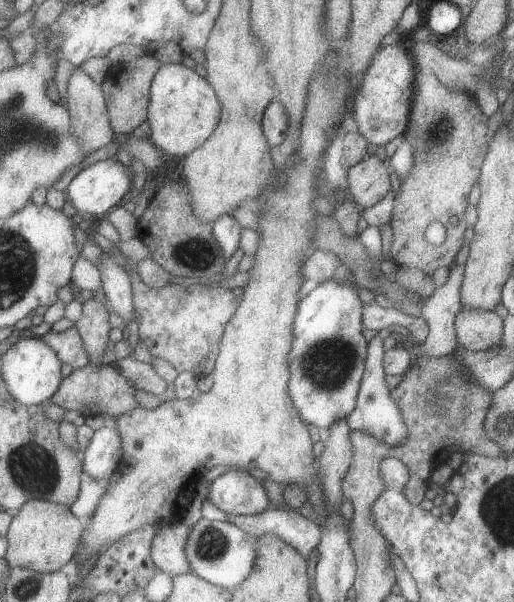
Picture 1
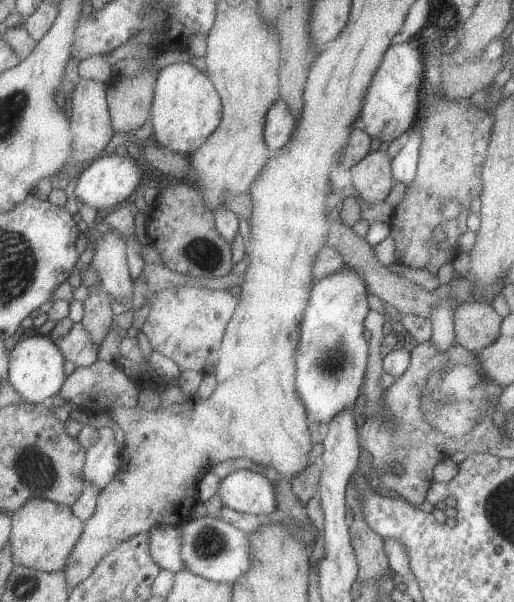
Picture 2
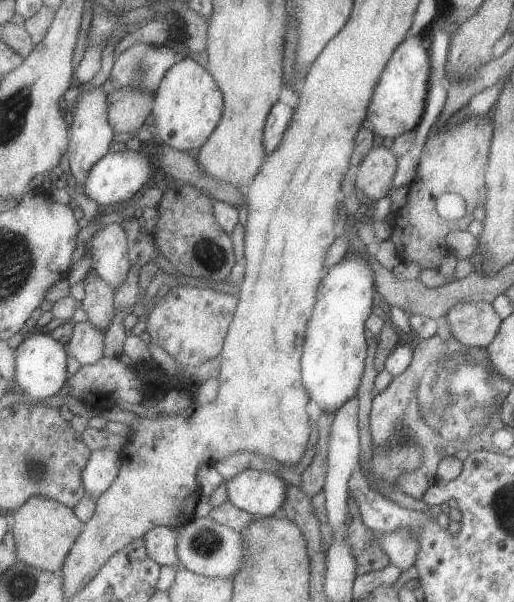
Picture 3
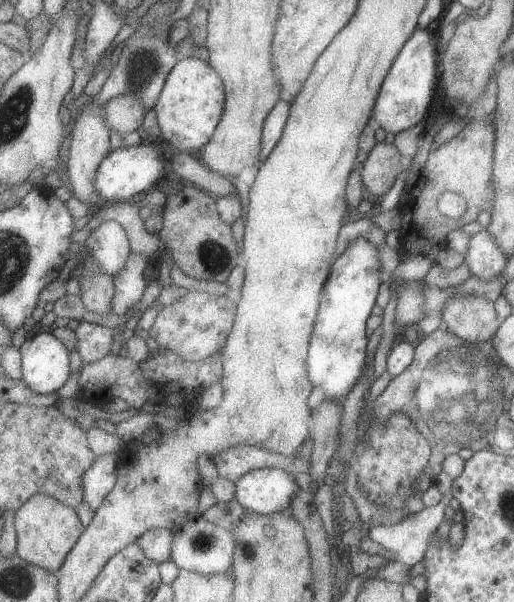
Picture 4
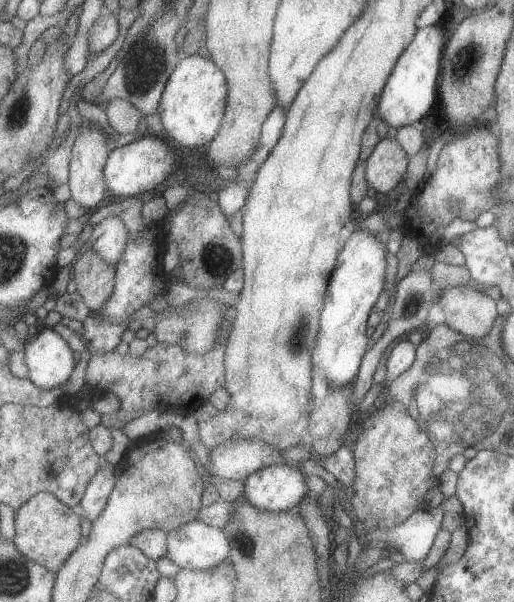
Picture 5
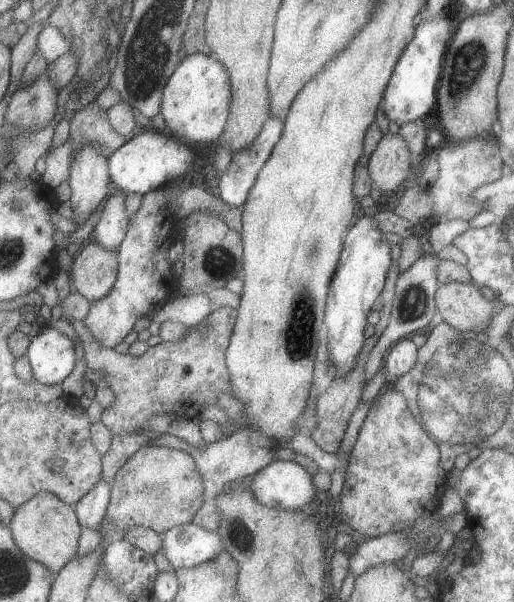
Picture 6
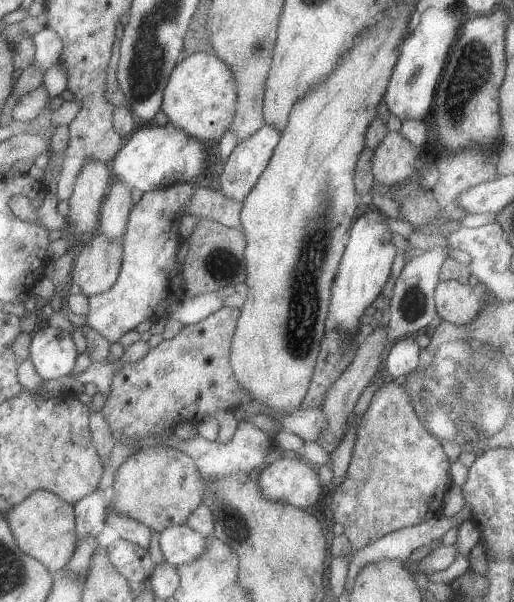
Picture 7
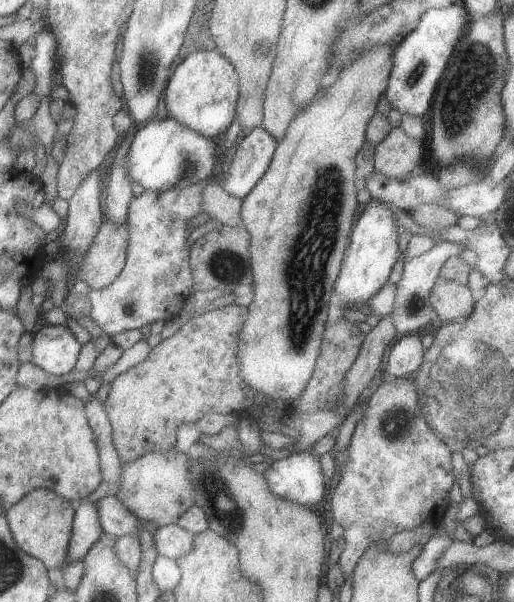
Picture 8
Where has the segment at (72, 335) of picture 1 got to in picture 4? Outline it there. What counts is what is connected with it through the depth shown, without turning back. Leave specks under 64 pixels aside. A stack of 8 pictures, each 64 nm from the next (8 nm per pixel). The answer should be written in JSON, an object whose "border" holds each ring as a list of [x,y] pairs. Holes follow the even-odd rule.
{"border":[[[81,320],[76,333],[79,344],[75,350],[84,360],[83,364],[86,364],[101,360],[113,352],[118,330],[117,327],[112,329]]]}

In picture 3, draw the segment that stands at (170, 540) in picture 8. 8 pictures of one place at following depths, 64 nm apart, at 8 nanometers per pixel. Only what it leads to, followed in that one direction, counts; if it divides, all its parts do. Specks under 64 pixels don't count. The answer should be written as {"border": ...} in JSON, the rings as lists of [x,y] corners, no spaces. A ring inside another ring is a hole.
{"border":[[[209,516],[193,518],[178,531],[177,554],[180,567],[208,577],[235,578],[244,563],[244,540],[239,531]]]}

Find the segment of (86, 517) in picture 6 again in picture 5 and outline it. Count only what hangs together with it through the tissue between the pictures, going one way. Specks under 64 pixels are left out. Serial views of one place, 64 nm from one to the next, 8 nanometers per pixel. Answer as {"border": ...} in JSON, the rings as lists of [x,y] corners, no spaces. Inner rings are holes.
{"border":[[[103,461],[102,468],[90,482],[86,496],[80,502],[84,508],[84,516],[92,523],[98,520],[107,508],[109,497],[117,484],[117,475],[114,473],[118,467]]]}

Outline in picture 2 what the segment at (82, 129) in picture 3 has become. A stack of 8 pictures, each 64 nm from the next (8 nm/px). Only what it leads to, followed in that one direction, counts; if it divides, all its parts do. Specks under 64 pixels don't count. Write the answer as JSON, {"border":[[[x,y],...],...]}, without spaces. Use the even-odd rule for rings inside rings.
{"border":[[[80,79],[71,95],[73,111],[70,125],[74,134],[74,148],[71,160],[72,163],[82,167],[80,172],[82,174],[98,158],[106,154],[107,144],[111,142],[116,130],[112,125],[112,116],[108,103],[108,88],[105,83]]]}

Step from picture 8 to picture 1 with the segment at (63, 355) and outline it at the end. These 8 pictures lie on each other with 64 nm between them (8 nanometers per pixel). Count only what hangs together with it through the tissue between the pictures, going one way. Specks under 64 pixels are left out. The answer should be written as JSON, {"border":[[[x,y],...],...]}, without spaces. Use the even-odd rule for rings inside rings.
{"border":[[[43,337],[21,339],[3,356],[4,365],[1,375],[7,384],[5,388],[13,398],[26,405],[44,405],[53,400],[64,379],[61,374],[63,361]]]}

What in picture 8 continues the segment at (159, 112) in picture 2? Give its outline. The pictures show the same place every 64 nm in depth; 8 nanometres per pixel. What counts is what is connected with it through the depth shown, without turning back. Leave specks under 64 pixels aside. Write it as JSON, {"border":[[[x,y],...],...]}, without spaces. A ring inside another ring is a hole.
{"border":[[[199,49],[178,66],[165,90],[171,117],[209,138],[220,139],[238,116],[240,76],[235,65],[217,49]]]}

